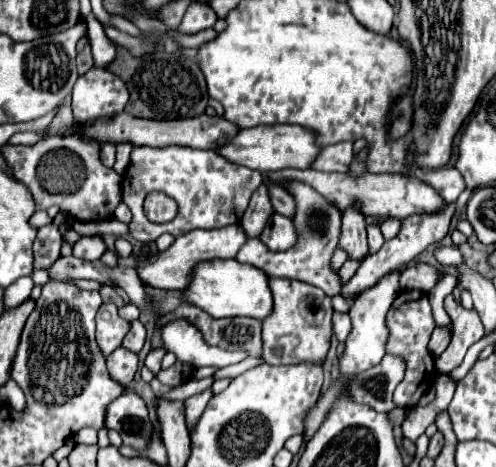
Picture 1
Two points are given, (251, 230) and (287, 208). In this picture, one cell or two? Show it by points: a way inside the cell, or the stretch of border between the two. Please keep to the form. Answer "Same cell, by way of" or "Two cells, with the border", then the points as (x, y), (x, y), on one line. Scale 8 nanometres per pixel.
Two cells, with the border (263, 183), (268, 187), (268, 192), (270, 195), (272, 205), (274, 206), (275, 212)

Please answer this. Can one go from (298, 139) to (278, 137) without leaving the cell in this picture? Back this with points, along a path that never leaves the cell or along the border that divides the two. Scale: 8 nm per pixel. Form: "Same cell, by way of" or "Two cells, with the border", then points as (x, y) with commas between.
Same cell, by way of (290, 140)

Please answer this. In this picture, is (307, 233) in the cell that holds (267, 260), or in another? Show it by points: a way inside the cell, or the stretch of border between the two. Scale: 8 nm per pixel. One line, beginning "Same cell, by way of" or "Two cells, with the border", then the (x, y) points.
Same cell, by way of (293, 255)

